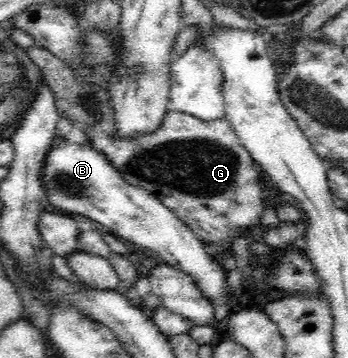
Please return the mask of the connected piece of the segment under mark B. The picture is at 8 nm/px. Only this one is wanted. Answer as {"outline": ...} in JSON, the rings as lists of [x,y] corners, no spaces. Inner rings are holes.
{"outline":[[[56,135],[52,140],[50,151],[46,152],[44,166],[42,166],[42,187],[46,191],[46,196],[50,206],[54,206],[56,212],[62,214],[80,214],[86,216],[98,224],[102,224],[108,233],[124,236],[124,240],[132,242],[137,246],[144,246],[150,250],[156,250],[159,258],[164,258],[168,265],[174,268],[184,270],[196,283],[196,287],[202,291],[202,295],[206,299],[224,300],[228,296],[224,296],[226,290],[227,272],[224,272],[204,250],[202,240],[199,239],[190,230],[190,227],[178,219],[176,215],[168,207],[164,206],[158,199],[152,196],[148,191],[140,189],[138,186],[128,184],[113,167],[113,164],[107,160],[107,156],[103,151],[95,149],[92,144],[78,144],[71,135],[61,137]]]}

